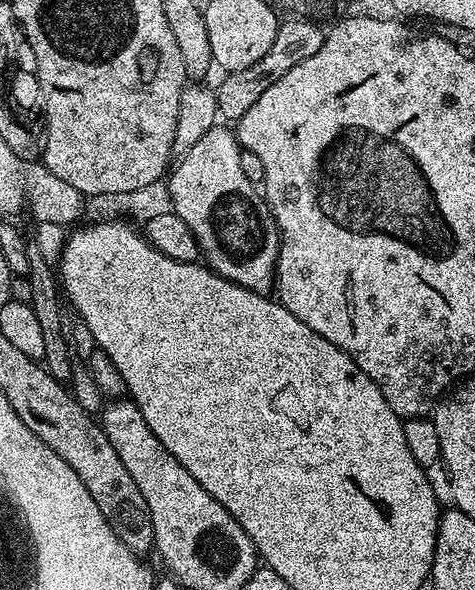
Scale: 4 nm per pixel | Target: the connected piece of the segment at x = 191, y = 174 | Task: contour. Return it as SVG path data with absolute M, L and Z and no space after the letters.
M224 126L213 127L211 133L195 141L191 153L182 155L176 160L167 179L169 199L173 202L171 210L173 214L183 217L183 221L187 221L187 229L195 233L195 241L201 250L204 266L210 267L216 275L235 285L243 285L252 291L265 293L268 292L268 287L270 290L275 283L281 234L264 194L259 190L258 184L256 187L249 180L249 175L241 164L243 148L237 142L236 134L230 128L228 131Z

